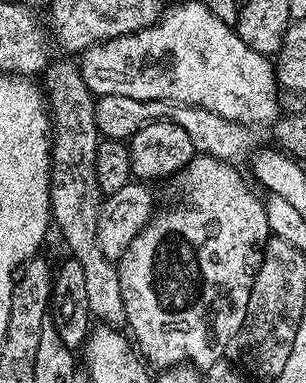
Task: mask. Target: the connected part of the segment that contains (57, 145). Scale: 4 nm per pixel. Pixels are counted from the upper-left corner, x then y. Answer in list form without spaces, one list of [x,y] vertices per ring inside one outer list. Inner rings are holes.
[[[50,62],[43,73],[50,118],[53,121],[52,183],[49,206],[52,224],[69,247],[70,256],[82,266],[90,314],[102,324],[122,326],[125,323],[123,297],[119,288],[116,264],[98,245],[98,213],[103,202],[97,179],[97,150],[101,137],[94,117],[95,97],[87,89],[76,62]]]

